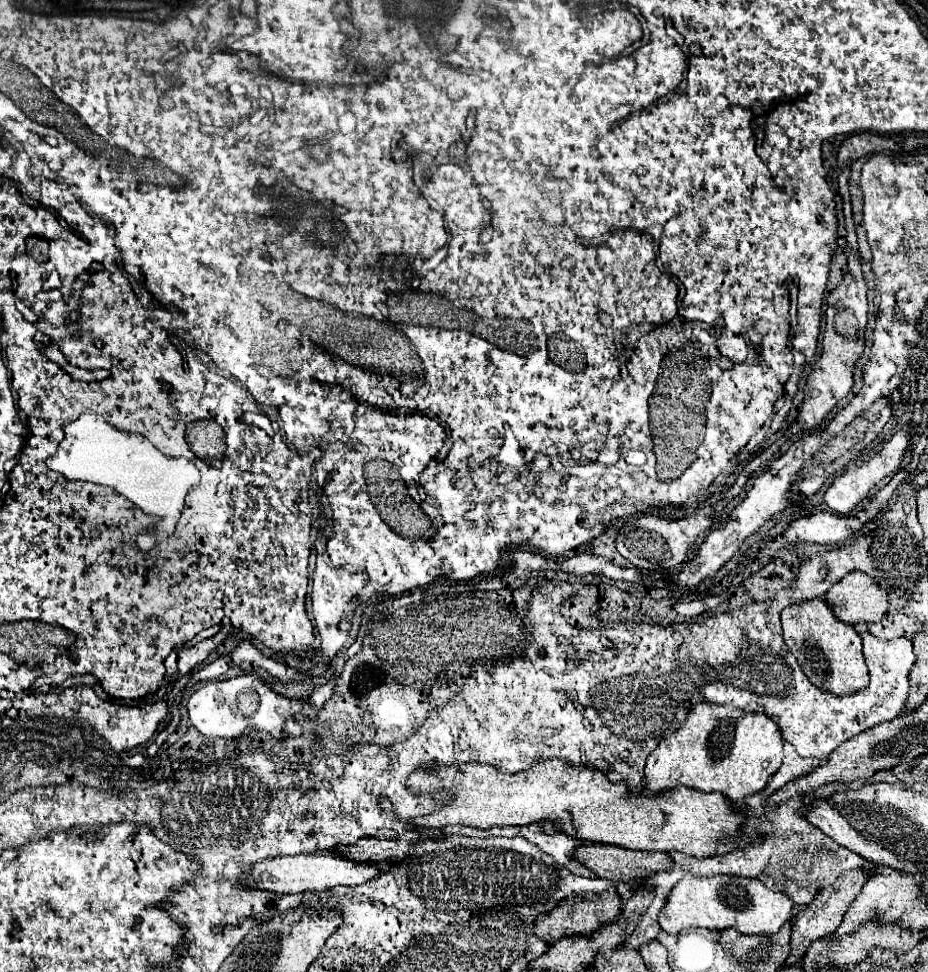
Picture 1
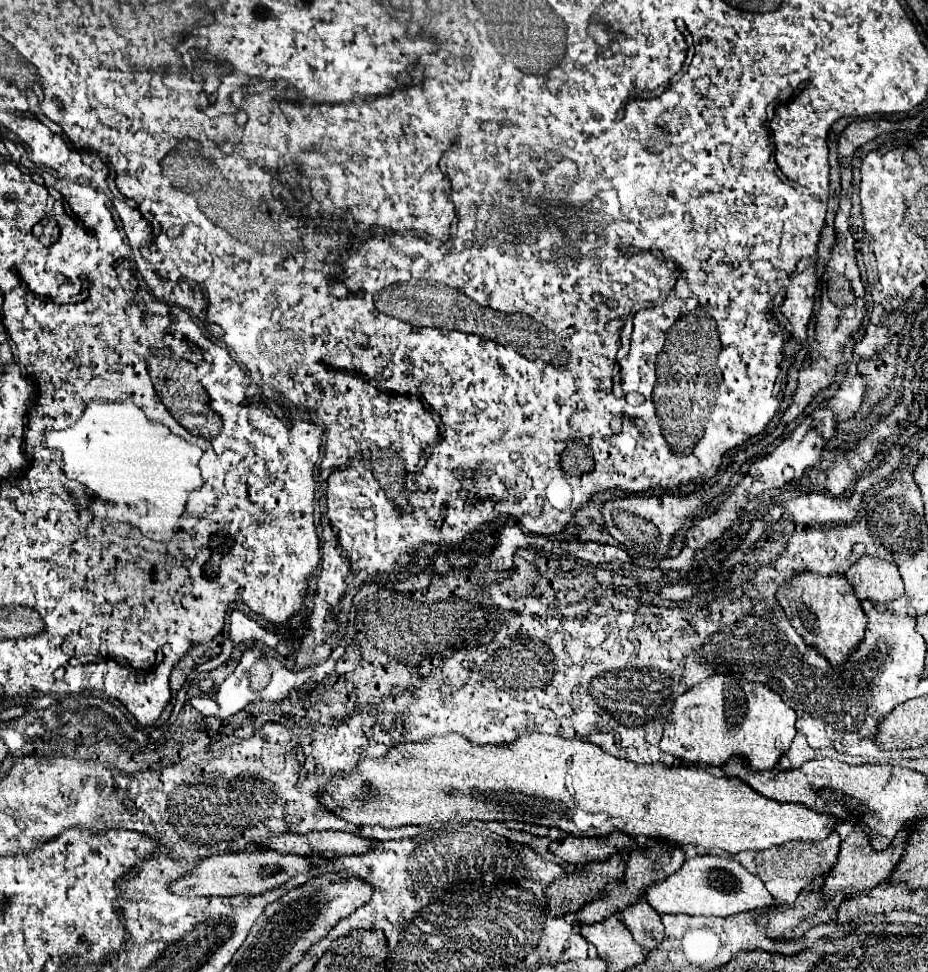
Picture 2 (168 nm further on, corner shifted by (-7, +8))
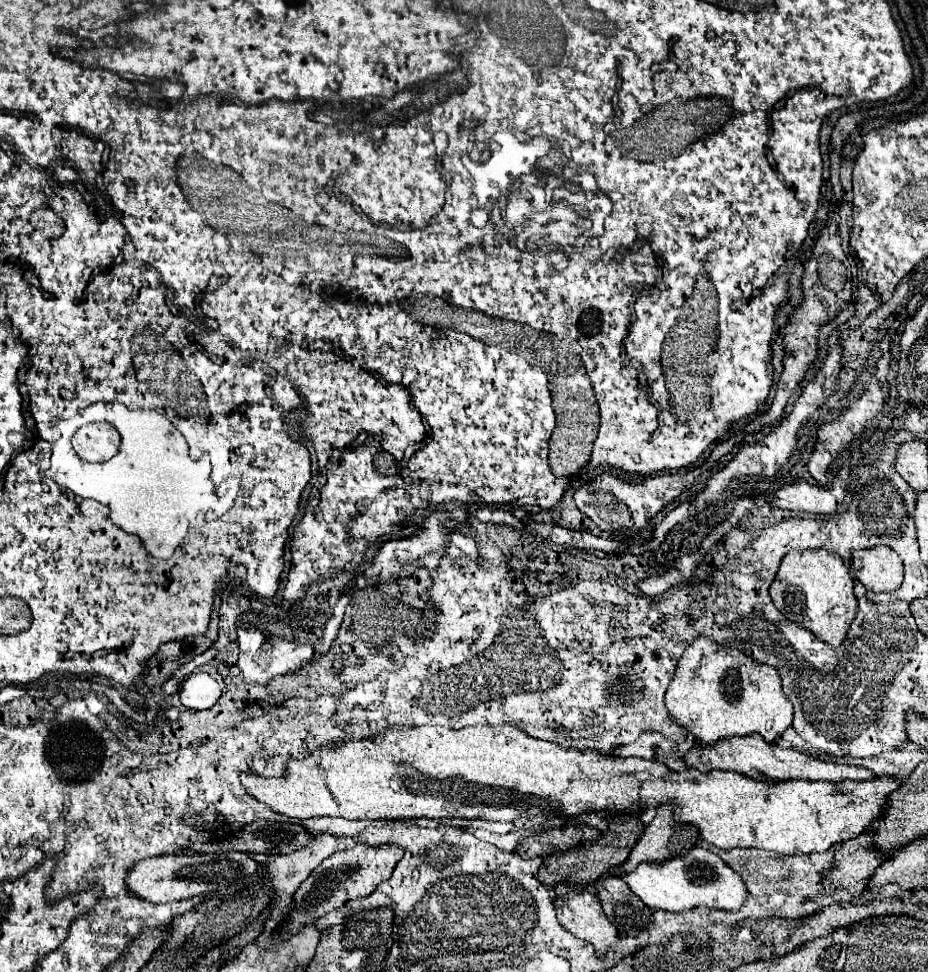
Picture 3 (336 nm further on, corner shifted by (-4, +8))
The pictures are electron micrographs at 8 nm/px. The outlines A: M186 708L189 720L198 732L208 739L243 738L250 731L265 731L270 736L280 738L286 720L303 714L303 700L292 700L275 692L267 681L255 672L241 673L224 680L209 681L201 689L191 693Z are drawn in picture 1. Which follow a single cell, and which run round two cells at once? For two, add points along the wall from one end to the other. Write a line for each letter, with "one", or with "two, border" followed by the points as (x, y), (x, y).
A: one

